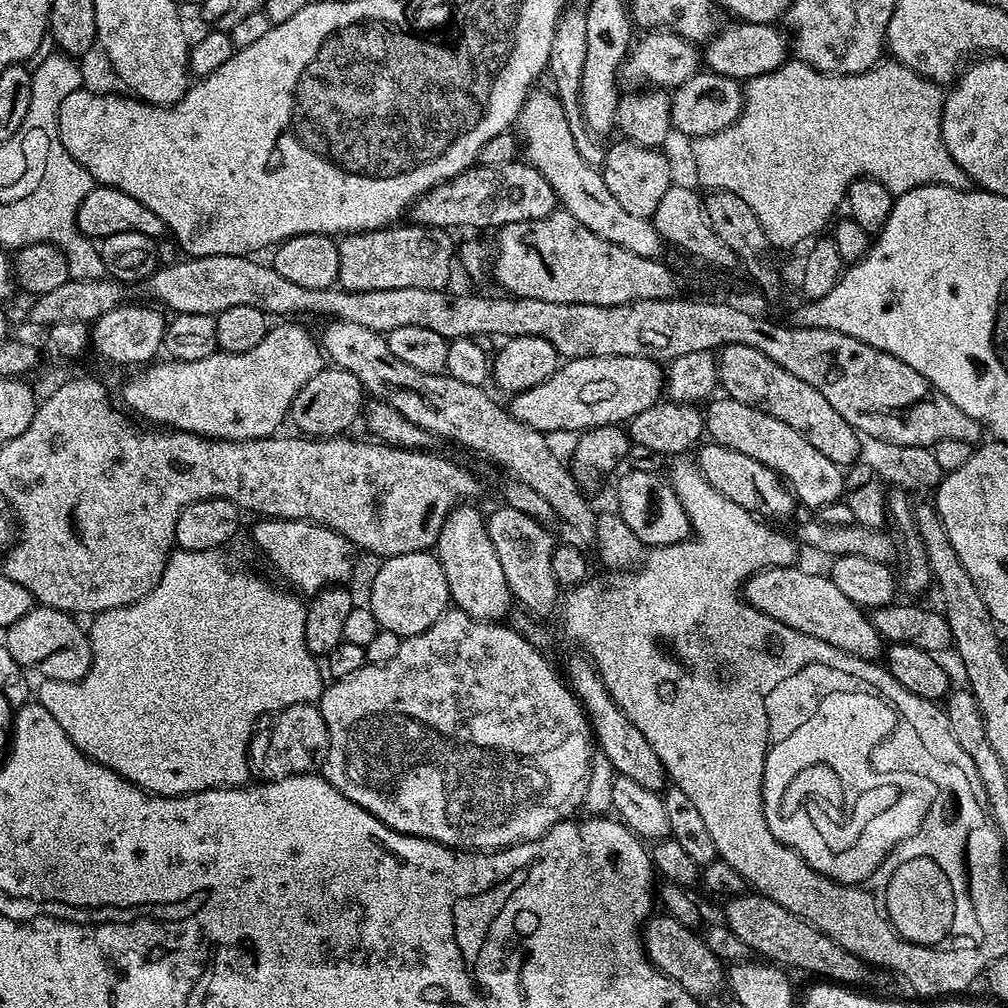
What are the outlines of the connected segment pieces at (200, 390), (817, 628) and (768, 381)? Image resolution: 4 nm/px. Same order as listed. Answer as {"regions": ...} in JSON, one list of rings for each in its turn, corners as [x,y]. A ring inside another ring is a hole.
{"regions":[[[[300,324],[269,327],[266,338],[254,350],[217,350],[210,358],[198,362],[171,358],[165,361],[137,371],[140,373],[124,388],[123,407],[149,425],[177,432],[197,432],[214,440],[275,437],[276,427],[292,411],[298,390],[326,366],[321,341],[317,337],[315,340]]],[[[769,566],[753,571],[743,581],[743,599],[750,606],[762,610],[762,614],[770,614],[770,618],[782,622],[782,626],[790,626],[810,638],[818,638],[832,648],[856,654],[861,651],[860,644],[864,644],[865,653],[878,651],[882,638],[874,630],[865,609],[850,602],[850,598],[834,586],[831,575],[819,576],[816,572],[803,572],[796,567]]],[[[727,344],[725,348],[719,349],[719,387],[725,388],[727,399],[737,400],[746,406],[754,406],[774,418],[778,422],[786,422],[786,426],[794,426],[802,438],[826,454],[830,462],[841,466],[852,466],[857,463],[860,456],[861,437],[856,429],[850,427],[846,418],[810,386],[810,382],[802,382],[802,378],[794,378],[790,370],[778,366],[778,362],[770,362],[762,350],[754,350],[750,346],[738,346]]]]}

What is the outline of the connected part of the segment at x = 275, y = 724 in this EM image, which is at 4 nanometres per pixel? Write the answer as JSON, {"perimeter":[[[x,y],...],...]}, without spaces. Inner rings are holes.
{"perimeter":[[[315,703],[281,708],[261,719],[252,733],[252,743],[248,745],[251,775],[267,782],[303,772],[315,773],[323,769],[329,746],[328,727]]]}

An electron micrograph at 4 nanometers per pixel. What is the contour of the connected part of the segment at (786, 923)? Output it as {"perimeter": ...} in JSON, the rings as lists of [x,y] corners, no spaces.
{"perimeter":[[[759,894],[733,895],[727,902],[729,904],[724,908],[723,919],[728,929],[738,934],[738,938],[742,938],[749,953],[788,970],[801,968],[804,972],[813,972],[816,978],[823,978],[841,986],[864,986],[860,984],[867,982],[869,965],[850,954],[850,950],[838,946],[834,938],[819,932],[810,922],[778,906],[778,902]]]}

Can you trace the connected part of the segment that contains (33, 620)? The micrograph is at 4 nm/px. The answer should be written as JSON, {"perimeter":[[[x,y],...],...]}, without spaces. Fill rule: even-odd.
{"perimeter":[[[33,606],[18,622],[14,622],[3,633],[2,643],[10,650],[14,662],[21,669],[36,668],[40,664],[40,676],[46,680],[74,682],[81,680],[92,665],[92,647],[88,633],[75,615],[57,608]]]}

